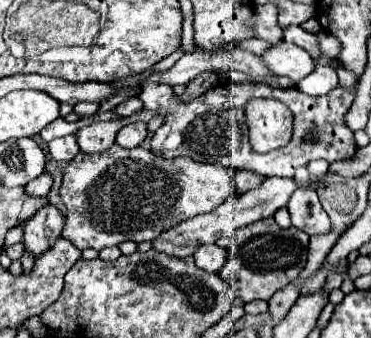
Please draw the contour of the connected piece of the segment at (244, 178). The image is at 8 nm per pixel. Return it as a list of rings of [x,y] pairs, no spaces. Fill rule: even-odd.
[[[234,172],[232,176],[236,182],[236,194],[244,194],[244,192],[260,186],[260,182],[264,180],[264,176],[258,172]]]

